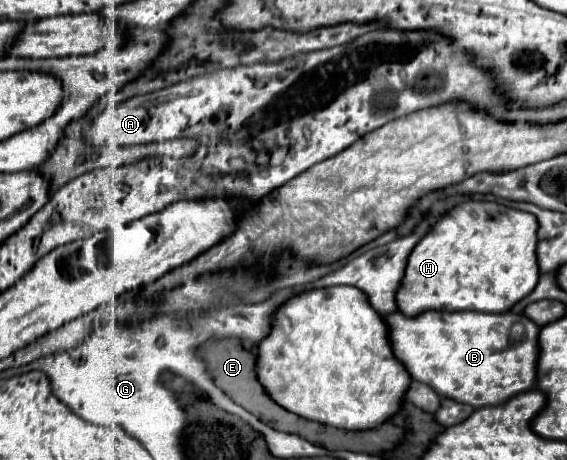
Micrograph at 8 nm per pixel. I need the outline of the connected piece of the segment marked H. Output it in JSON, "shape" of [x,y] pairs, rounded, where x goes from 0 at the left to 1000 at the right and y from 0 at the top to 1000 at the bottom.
{"shape":[[[861,433],[808,441],[762,489],[720,554],[713,607],[698,633],[702,672],[723,689],[755,672],[899,676],[949,615],[945,502],[949,480],[935,463]]]}

